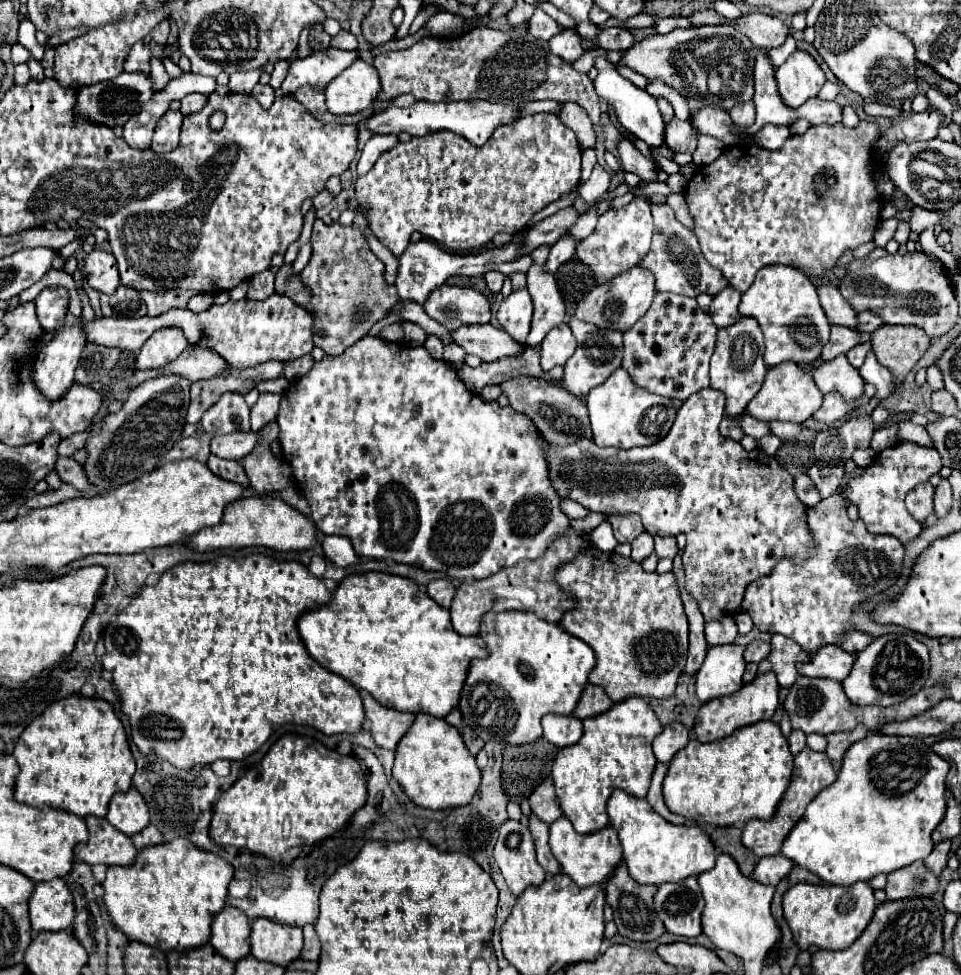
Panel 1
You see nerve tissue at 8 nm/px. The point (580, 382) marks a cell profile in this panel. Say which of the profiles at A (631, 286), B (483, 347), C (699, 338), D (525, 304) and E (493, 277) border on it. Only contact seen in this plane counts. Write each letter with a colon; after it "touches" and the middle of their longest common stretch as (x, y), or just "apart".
A: touches (597, 326)
B: apart
C: touches (622, 349)
D: apart
E: apart

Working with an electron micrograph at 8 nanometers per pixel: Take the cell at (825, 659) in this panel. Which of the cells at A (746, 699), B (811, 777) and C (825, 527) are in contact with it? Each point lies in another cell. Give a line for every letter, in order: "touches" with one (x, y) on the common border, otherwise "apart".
A: apart
B: apart
C: touches (824, 645)

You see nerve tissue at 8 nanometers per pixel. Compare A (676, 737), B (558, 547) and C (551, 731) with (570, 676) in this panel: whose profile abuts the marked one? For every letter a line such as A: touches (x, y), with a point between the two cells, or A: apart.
A: apart
B: touches (517, 610)
C: touches (547, 714)

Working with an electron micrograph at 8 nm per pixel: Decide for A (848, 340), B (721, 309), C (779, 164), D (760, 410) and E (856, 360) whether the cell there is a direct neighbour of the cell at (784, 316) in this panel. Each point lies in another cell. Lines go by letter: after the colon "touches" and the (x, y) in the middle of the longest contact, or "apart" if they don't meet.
A: touches (826, 342)
B: touches (739, 305)
C: touches (774, 264)
D: touches (784, 362)
E: apart

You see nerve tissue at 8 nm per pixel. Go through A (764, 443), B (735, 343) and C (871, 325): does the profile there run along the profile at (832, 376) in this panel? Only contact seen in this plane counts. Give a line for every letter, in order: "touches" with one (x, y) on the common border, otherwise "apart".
A: apart
B: apart
C: apart

